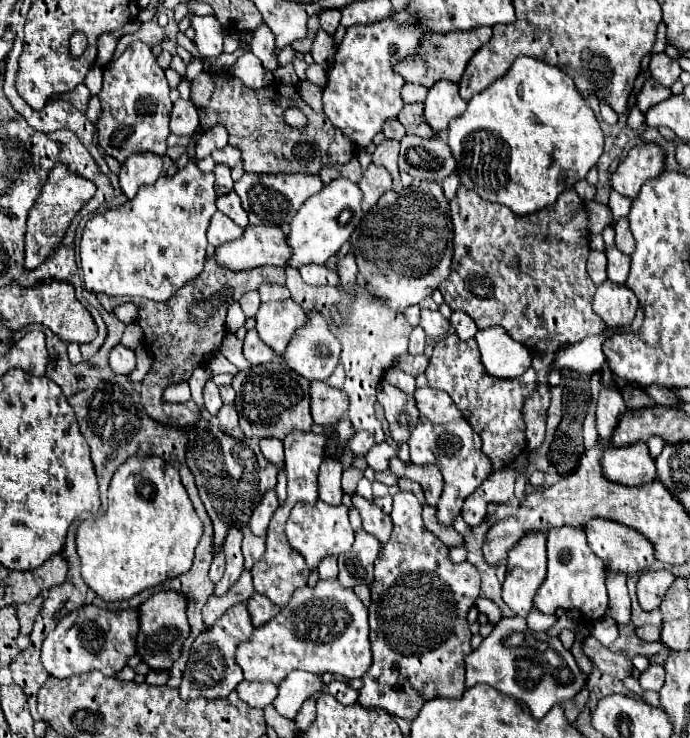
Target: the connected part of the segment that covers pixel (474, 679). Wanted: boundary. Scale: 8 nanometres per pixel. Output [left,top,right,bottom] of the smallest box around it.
[467,616,587,718]

